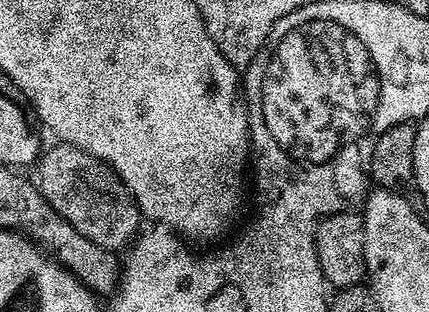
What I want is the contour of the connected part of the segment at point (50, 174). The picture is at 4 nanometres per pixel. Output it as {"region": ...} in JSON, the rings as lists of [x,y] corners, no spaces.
{"region":[[[54,145],[42,151],[37,163],[39,191],[81,236],[106,250],[122,251],[136,237],[141,223],[139,206],[127,191],[127,185],[100,158],[76,146]]]}

